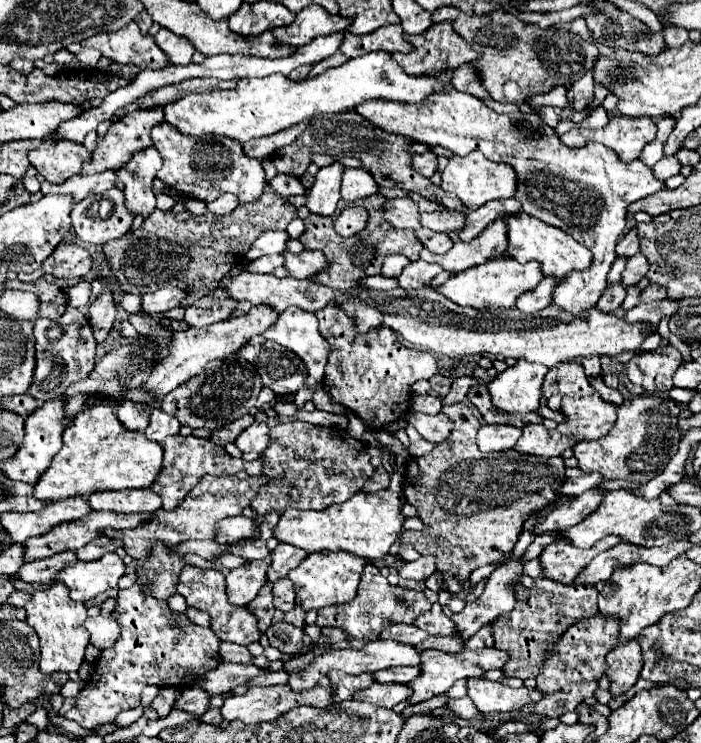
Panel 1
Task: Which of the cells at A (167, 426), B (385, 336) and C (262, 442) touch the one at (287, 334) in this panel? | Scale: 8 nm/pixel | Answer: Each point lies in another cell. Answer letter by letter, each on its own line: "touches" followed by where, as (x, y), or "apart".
A: apart
B: touches (329, 343)
C: apart

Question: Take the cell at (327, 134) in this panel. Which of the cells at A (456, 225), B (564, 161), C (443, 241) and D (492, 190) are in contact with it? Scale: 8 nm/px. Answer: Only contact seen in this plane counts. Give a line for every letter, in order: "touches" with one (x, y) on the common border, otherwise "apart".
A: touches (438, 202)
B: touches (383, 128)
C: apart
D: touches (455, 195)

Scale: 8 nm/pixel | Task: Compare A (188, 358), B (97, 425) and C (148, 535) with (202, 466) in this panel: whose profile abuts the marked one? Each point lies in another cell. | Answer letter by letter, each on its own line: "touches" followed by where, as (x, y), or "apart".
A: apart
B: touches (161, 464)
C: touches (195, 486)

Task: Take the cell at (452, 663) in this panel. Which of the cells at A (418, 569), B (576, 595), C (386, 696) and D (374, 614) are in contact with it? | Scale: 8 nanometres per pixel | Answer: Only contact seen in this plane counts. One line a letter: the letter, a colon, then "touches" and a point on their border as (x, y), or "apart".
A: apart
B: touches (507, 651)
C: touches (411, 694)
D: apart

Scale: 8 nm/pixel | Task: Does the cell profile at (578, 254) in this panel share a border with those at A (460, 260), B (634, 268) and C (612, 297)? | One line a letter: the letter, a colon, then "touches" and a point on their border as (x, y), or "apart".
A: touches (507, 232)
B: apart
C: apart

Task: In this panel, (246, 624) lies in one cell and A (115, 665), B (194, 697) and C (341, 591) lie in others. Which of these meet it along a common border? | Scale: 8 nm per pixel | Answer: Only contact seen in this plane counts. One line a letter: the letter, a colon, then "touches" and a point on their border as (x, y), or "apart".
A: touches (214, 634)
B: apart
C: apart

